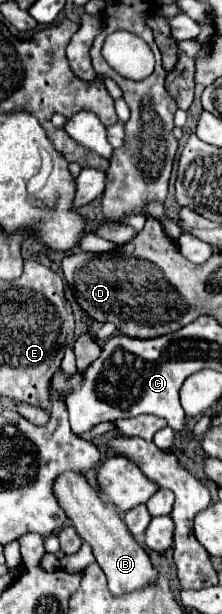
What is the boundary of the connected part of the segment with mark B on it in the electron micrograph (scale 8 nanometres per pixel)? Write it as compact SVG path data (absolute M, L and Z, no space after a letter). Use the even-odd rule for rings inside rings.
M63 472L63 476L57 476L53 492L65 516L73 522L73 528L77 530L77 534L83 538L83 542L87 542L93 548L95 562L105 572L107 582L109 582L109 592L113 596L141 590L157 580L157 570L153 568L145 548L135 542L129 528L115 512L115 506L111 502L109 504L103 502L97 490L87 482L83 474Z

